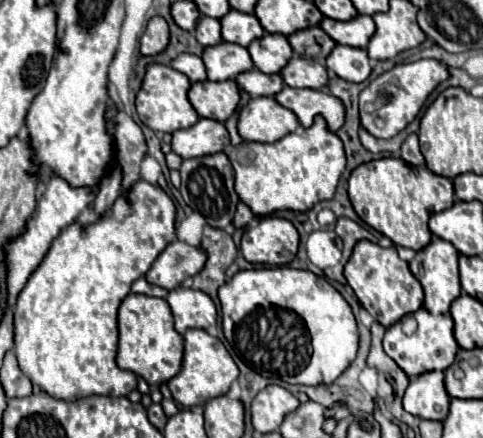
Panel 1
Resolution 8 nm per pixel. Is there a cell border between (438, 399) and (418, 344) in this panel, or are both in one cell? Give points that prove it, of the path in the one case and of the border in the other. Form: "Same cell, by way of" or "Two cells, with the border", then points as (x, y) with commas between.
Two cells, with the border (410, 379), (414, 379), (416, 376), (422, 375), (424, 372), (443, 371)

